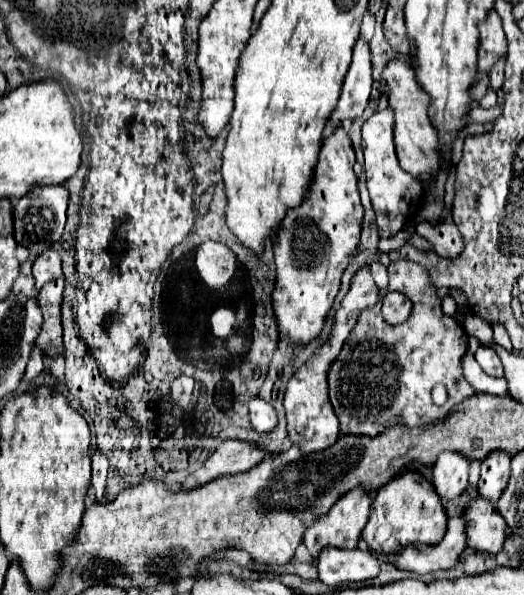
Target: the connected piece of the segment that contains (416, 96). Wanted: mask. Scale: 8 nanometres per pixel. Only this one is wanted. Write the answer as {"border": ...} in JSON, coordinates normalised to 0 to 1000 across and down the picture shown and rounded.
{"border":[[[773,96],[739,103],[731,126],[727,126],[727,156],[742,166],[742,180],[754,190],[754,210],[750,210],[750,234],[754,234],[754,254],[761,264],[765,281],[784,291],[788,297],[800,297],[811,287],[834,287],[838,261],[834,261],[834,224],[815,197],[819,163],[803,146],[796,143],[788,113],[777,106]]]}

